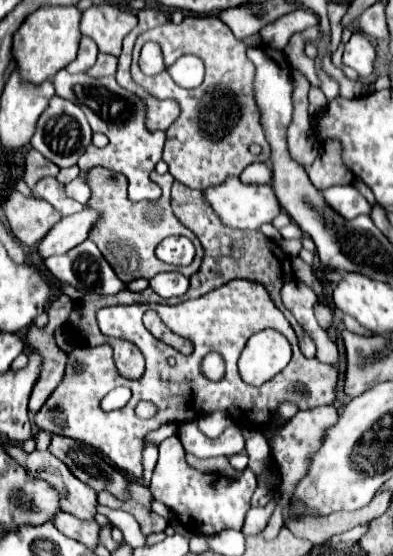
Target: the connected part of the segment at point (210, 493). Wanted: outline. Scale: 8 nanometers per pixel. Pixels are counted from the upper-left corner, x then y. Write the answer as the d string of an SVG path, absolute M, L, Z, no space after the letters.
M171 436L158 446L158 464L152 476L152 496L154 500L166 504L178 520L194 534L218 534L226 528L240 530L244 524L244 516L250 510L250 498L256 490L256 476L246 467L238 480L224 478L220 474L204 474L188 466L185 451L177 436Z

